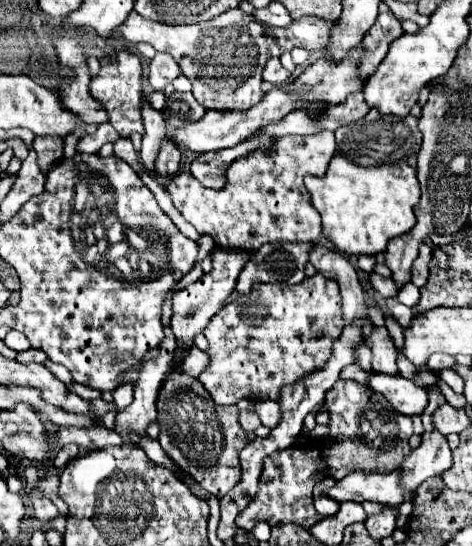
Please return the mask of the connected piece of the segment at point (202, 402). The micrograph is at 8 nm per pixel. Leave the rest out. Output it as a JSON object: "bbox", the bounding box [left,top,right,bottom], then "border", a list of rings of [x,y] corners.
{"bbox":[158,359,250,499],"border":[[[184,359],[174,361],[172,373],[164,379],[162,389],[158,391],[158,441],[166,455],[174,459],[184,473],[200,483],[202,489],[220,499],[240,481],[242,469],[238,455],[250,443],[250,439],[238,423],[240,409],[216,409],[216,403],[212,401],[210,393],[206,393],[204,385],[196,377],[182,371],[182,361]]]}

